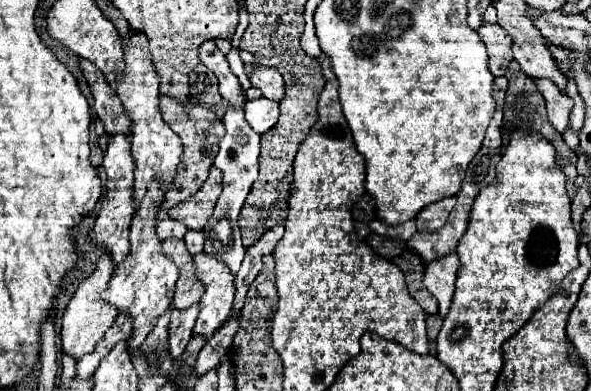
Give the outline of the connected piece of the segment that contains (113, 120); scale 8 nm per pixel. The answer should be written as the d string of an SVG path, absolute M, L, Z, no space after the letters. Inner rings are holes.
M79 57L79 65L89 83L91 95L93 95L93 109L95 109L97 117L103 121L107 135L115 135L115 133L129 135L131 119L129 119L121 99L117 97L117 93L109 87L105 75L87 59Z

